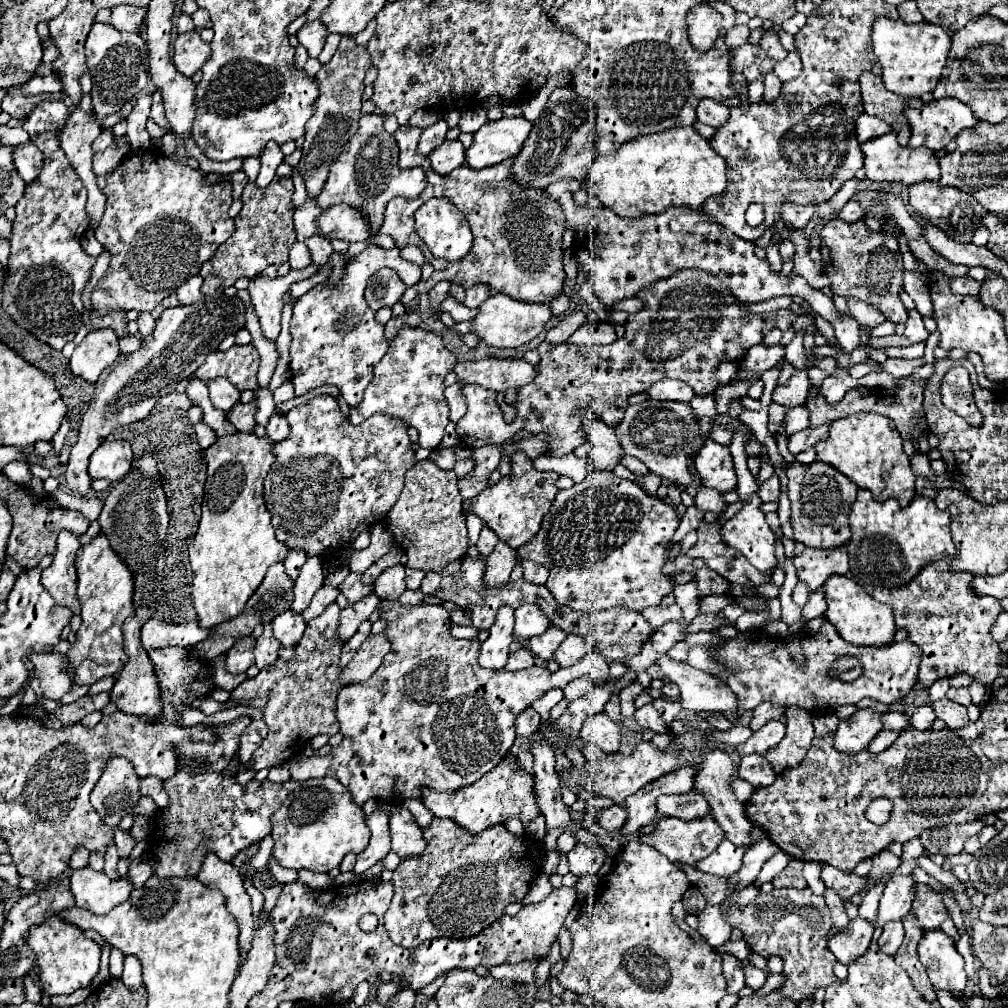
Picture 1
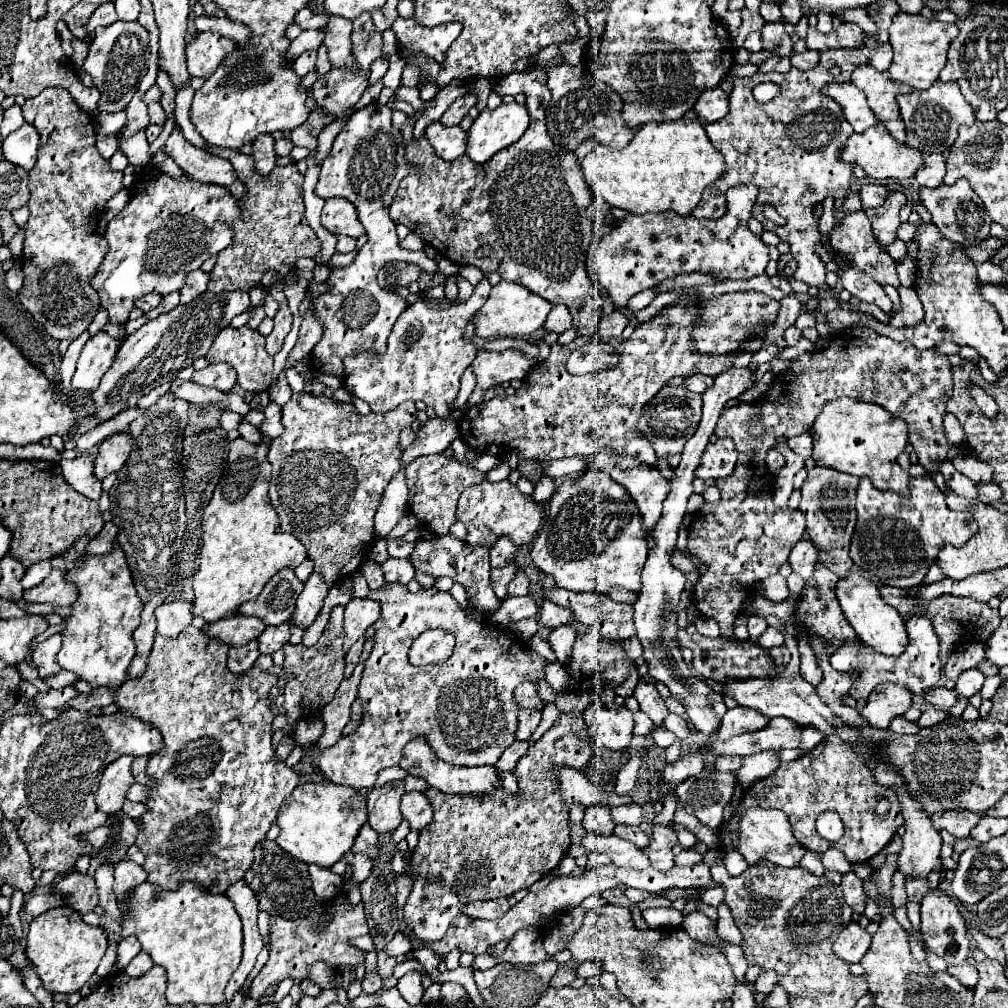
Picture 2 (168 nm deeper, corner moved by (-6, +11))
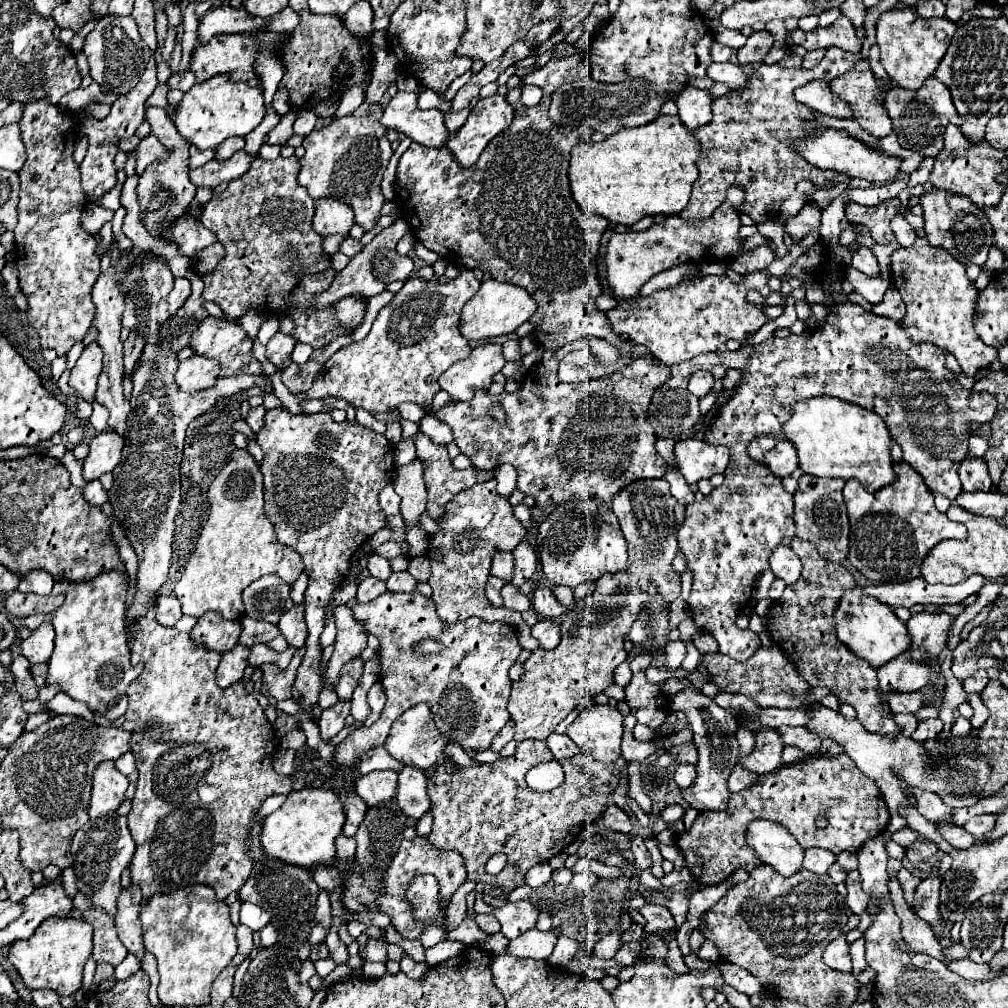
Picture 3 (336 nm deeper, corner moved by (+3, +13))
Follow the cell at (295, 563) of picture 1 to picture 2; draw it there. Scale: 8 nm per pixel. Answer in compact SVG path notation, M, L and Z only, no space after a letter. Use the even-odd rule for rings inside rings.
M306 559L302 565L298 565L298 569L294 569L294 573L296 573L296 577L298 577L302 583L306 583L308 577L314 573L314 561L312 561L312 559Z

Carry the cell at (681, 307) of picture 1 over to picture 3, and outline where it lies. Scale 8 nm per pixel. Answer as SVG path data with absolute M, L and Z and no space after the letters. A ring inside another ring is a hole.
M555 355L555 357L549 359L549 361L535 363L531 371L525 371L525 373L523 373L523 379L521 379L521 383L519 383L519 389L517 389L515 393L501 393L501 395L493 395L493 397L491 397L487 391L477 391L475 397L473 397L469 403L451 401L451 403L445 405L443 409L439 409L435 415L437 415L443 423L447 423L447 425L451 427L453 439L455 439L457 447L461 449L461 453L467 455L467 457L471 459L473 467L477 467L477 469L495 469L495 467L501 465L501 463L511 463L511 465L517 469L517 475L519 475L519 479L517 479L519 491L523 491L525 495L531 495L531 497L535 499L537 507L549 507L551 503L569 501L569 499L573 499L575 495L577 495L577 497L585 497L585 499L589 499L589 497L599 497L599 499L611 503L613 495L615 495L621 487L625 487L627 483L631 483L631 481L637 481L637 479L661 479L661 477L665 475L665 471L667 471L667 463L665 463L665 461L657 455L657 451L655 451L655 441L657 441L657 437L653 435L653 431L649 431L651 427L645 423L645 417L647 417L647 407L649 407L649 401L651 401L653 391L655 391L657 387L661 387L661 385L669 379L669 373L671 373L669 367L665 367L663 363L657 363L651 355L641 355L641 357L637 357L637 359L631 357L631 361L629 361L623 369L617 369L617 371L615 371L613 375L609 375L609 377L591 379L591 381L585 381L585 383L561 383L561 381L557 379L557 357L559 357L559 355ZM493 403L499 403L499 405L503 407L503 411L505 411L505 415L507 415L505 427L507 427L509 431L507 431L507 429L503 431L503 425L499 425L499 421L497 421L495 417L489 415L489 409L491 409Z

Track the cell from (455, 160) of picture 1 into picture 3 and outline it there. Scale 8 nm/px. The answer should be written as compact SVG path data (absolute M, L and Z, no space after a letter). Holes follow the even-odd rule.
M399 91L385 107L381 123L405 133L409 139L421 145L441 149L449 139L449 131L443 121L445 113L439 109L423 111L417 107L417 99L416 93Z

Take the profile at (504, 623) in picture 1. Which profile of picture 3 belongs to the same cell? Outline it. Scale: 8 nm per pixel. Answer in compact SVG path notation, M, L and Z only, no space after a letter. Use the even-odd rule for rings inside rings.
M523 541L521 545L515 547L513 557L515 557L515 573L513 573L511 585L521 587L533 575L535 567L537 567L537 555L535 555L533 547Z

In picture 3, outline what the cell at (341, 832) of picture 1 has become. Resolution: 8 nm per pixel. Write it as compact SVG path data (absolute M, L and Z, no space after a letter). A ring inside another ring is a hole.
M305 787L301 791L291 791L285 799L285 803L265 817L263 831L261 831L261 843L265 847L265 853L269 853L275 859L285 859L285 863L299 865L299 867L313 867L323 863L333 863L335 859L335 839L341 835L341 827L345 825L345 809L341 807L341 799L335 791L325 787Z

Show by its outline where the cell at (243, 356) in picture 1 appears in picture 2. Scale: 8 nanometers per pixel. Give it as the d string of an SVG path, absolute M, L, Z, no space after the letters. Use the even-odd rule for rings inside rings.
M248 325L240 327L240 329L234 329L234 327L226 327L222 329L222 333L216 335L208 355L206 355L206 361L208 363L218 363L218 361L226 361L230 363L236 373L238 373L238 385L242 389L250 389L252 393L260 393L260 391L266 391L268 385L272 383L272 365L274 365L274 359L266 353L264 349L264 335L260 335L258 331L250 329Z

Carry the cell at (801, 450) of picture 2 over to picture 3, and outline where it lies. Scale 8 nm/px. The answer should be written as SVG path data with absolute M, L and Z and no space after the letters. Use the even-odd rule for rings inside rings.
M781 439L763 461L777 477L787 477L797 469L797 449L787 439Z

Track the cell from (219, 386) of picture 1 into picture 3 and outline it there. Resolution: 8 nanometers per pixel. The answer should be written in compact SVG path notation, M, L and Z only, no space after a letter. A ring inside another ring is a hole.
M193 355L191 359L179 363L179 369L175 373L175 381L181 387L181 391L199 391L213 387L219 377L219 363L209 357Z

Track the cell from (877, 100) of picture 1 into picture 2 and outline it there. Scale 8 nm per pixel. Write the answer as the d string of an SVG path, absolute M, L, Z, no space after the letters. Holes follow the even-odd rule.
M860 65L858 69L854 69L850 81L866 93L868 105L876 115L878 123L882 123L896 141L904 143L906 133L896 103L898 83L888 75L888 71L876 71L874 67Z

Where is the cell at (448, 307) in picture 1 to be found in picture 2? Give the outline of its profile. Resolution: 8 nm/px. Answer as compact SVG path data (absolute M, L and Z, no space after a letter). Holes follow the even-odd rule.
M370 103L356 111L336 137L332 151L322 159L320 181L314 189L314 193L322 199L348 199L356 207L360 223L368 235L368 243L358 251L358 257L352 265L332 269L328 277L330 291L318 299L318 317L322 317L324 337L312 351L312 365L322 373L332 373L338 377L342 375L344 355L358 353L358 349L382 353L396 319L406 307L400 295L378 285L376 275L380 267L388 261L406 261L422 263L422 269L432 269L432 273L438 273L436 261L428 259L424 251L400 249L396 223L388 215L388 207L396 195L398 183L410 173L410 165L404 159L402 133L392 125L390 117L392 109L380 103Z

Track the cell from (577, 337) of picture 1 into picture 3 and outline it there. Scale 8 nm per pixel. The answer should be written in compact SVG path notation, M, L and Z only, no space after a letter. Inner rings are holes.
M755 271L745 275L741 283L733 283L727 275L683 281L675 289L659 289L647 297L621 301L615 309L607 311L607 319L613 331L629 335L665 365L683 363L691 357L717 351L729 339L745 343L767 323L765 305L747 301L749 289L757 289L763 297L769 295L767 277L767 271Z

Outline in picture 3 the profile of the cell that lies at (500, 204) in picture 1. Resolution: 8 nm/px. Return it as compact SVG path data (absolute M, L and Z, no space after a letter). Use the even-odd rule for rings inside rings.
M571 55L565 59L551 59L541 69L525 75L523 85L537 85L543 89L541 103L535 107L525 107L521 103L521 87L511 89L505 99L515 109L515 119L511 127L499 133L485 147L473 167L461 167L447 147L429 149L421 143L411 143L409 149L401 155L395 173L395 203L401 209L399 217L407 221L413 237L455 267L479 267L481 271L491 273L491 277L497 281L509 281L523 287L539 305L537 313L531 319L531 323L535 325L533 335L537 343L547 349L559 349L565 343L587 335L603 337L611 343L623 345L623 341L609 329L605 313L595 307L595 299L601 295L601 283L597 279L597 255L607 221L601 215L585 215L585 211L577 207L575 199L571 197L567 177L571 149L581 141L589 141L591 129L585 125L561 129L547 117L551 93L559 85L575 81L589 73L589 59Z

